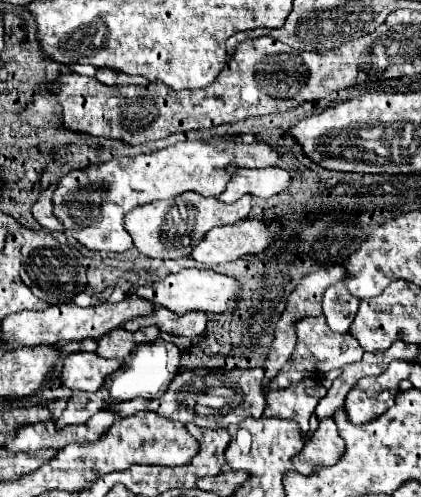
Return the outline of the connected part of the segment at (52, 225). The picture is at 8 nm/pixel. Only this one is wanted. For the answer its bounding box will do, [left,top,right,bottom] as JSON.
[31,183,63,231]

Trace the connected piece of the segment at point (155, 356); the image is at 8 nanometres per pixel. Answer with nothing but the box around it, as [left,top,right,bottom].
[55,339,181,429]

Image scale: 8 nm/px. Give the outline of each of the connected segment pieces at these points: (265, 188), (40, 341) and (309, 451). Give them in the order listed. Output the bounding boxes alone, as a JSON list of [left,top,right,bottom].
[[219,167,291,203],[1,297,155,345],[293,417,345,473]]

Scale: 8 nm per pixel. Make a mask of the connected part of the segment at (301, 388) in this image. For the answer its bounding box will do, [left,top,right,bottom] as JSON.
[267,379,327,437]

